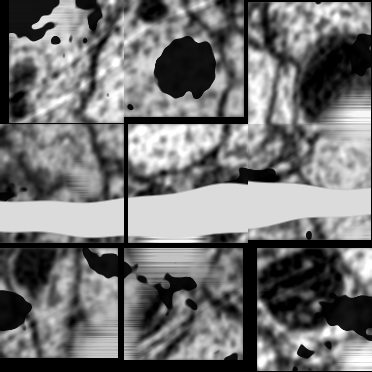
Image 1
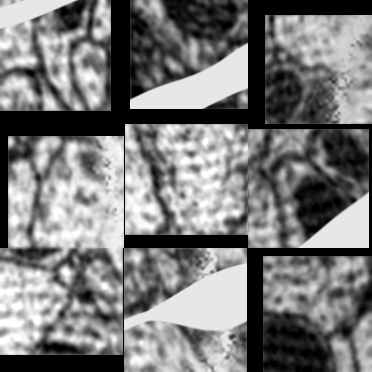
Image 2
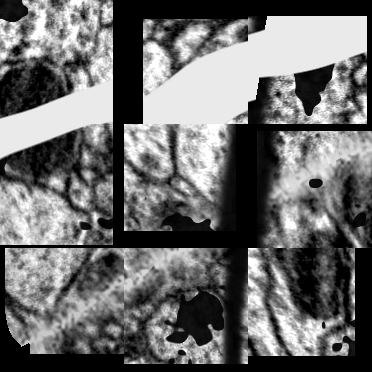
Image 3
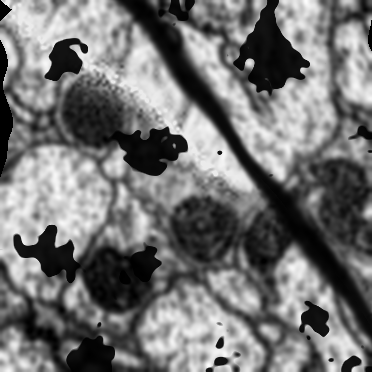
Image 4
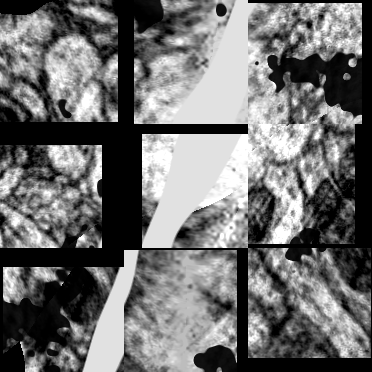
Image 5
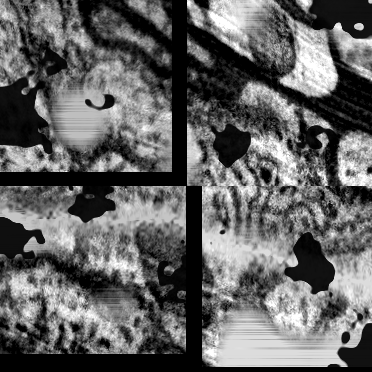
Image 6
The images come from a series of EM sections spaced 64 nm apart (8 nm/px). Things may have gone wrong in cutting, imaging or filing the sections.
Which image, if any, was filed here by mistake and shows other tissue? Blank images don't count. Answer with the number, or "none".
6

